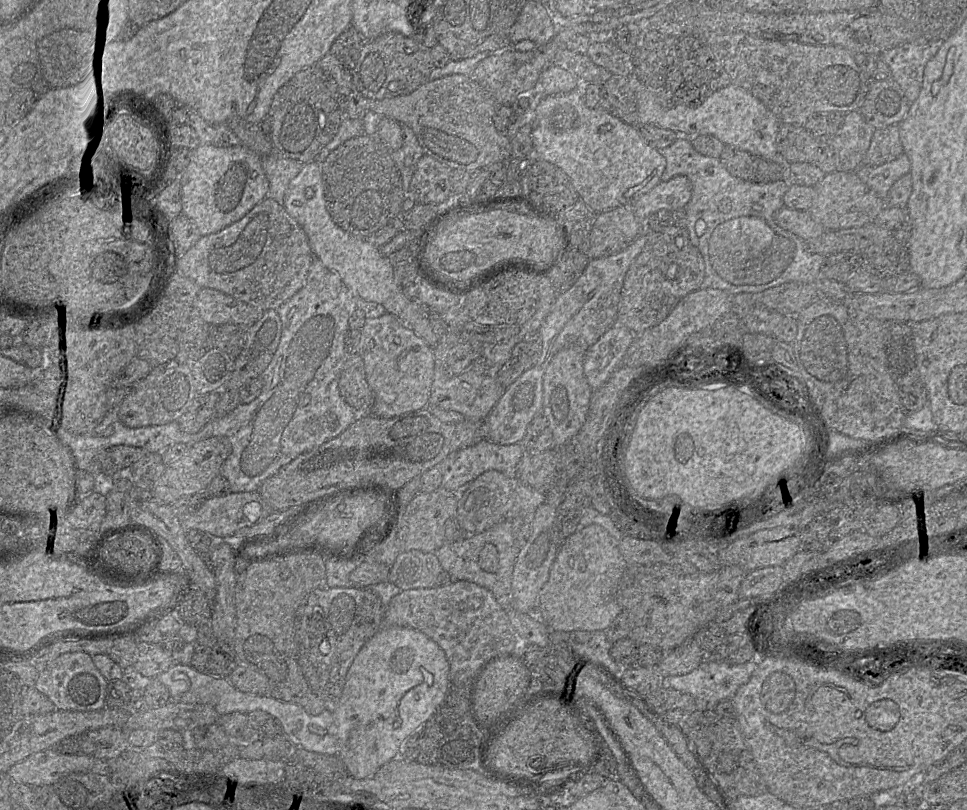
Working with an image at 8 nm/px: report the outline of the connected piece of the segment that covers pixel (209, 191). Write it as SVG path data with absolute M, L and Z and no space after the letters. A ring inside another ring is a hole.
M199 145L191 150L191 160L179 175L181 214L194 221L202 236L216 233L240 220L267 198L268 180L262 157L244 146Z

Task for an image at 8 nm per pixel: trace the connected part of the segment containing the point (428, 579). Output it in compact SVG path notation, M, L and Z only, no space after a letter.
M418 550L400 552L389 570L388 582L400 590L435 587L435 581L443 568L433 553L426 553Z

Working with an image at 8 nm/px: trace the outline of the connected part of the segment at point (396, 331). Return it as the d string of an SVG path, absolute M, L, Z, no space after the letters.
M389 313L366 318L360 332L360 357L374 394L370 414L388 419L425 408L434 379L433 348Z

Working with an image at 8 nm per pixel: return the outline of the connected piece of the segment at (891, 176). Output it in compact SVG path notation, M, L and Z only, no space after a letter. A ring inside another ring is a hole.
M905 153L880 165L861 164L854 172L879 198L887 200L892 184L910 171L910 160Z

